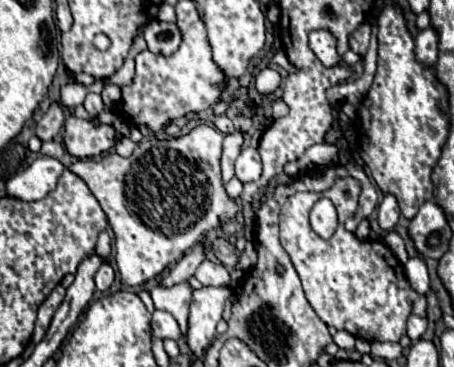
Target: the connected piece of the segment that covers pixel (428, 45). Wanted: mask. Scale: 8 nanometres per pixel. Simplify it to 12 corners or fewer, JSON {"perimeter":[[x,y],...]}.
{"perimeter":[[430,25],[416,35],[416,57],[424,65],[438,59],[438,31]]}

